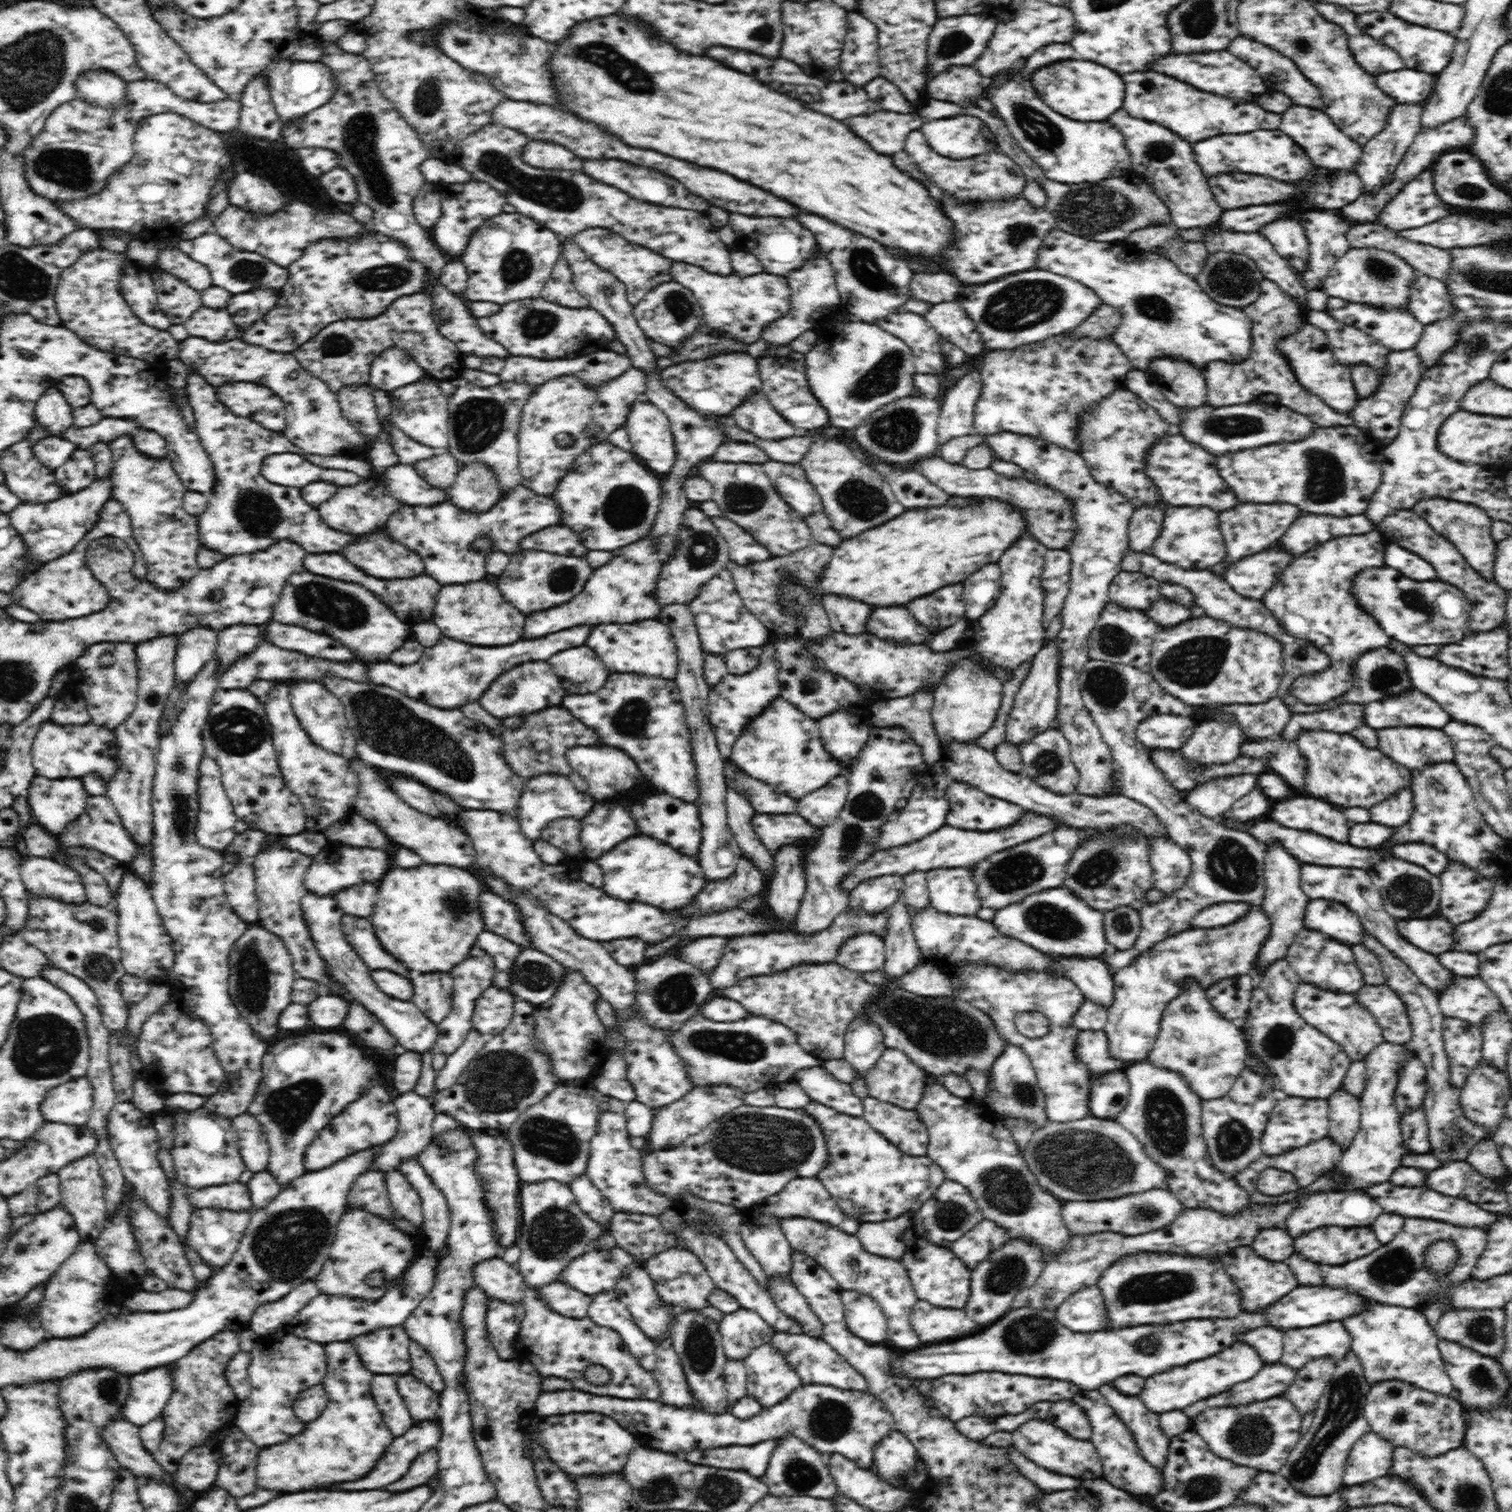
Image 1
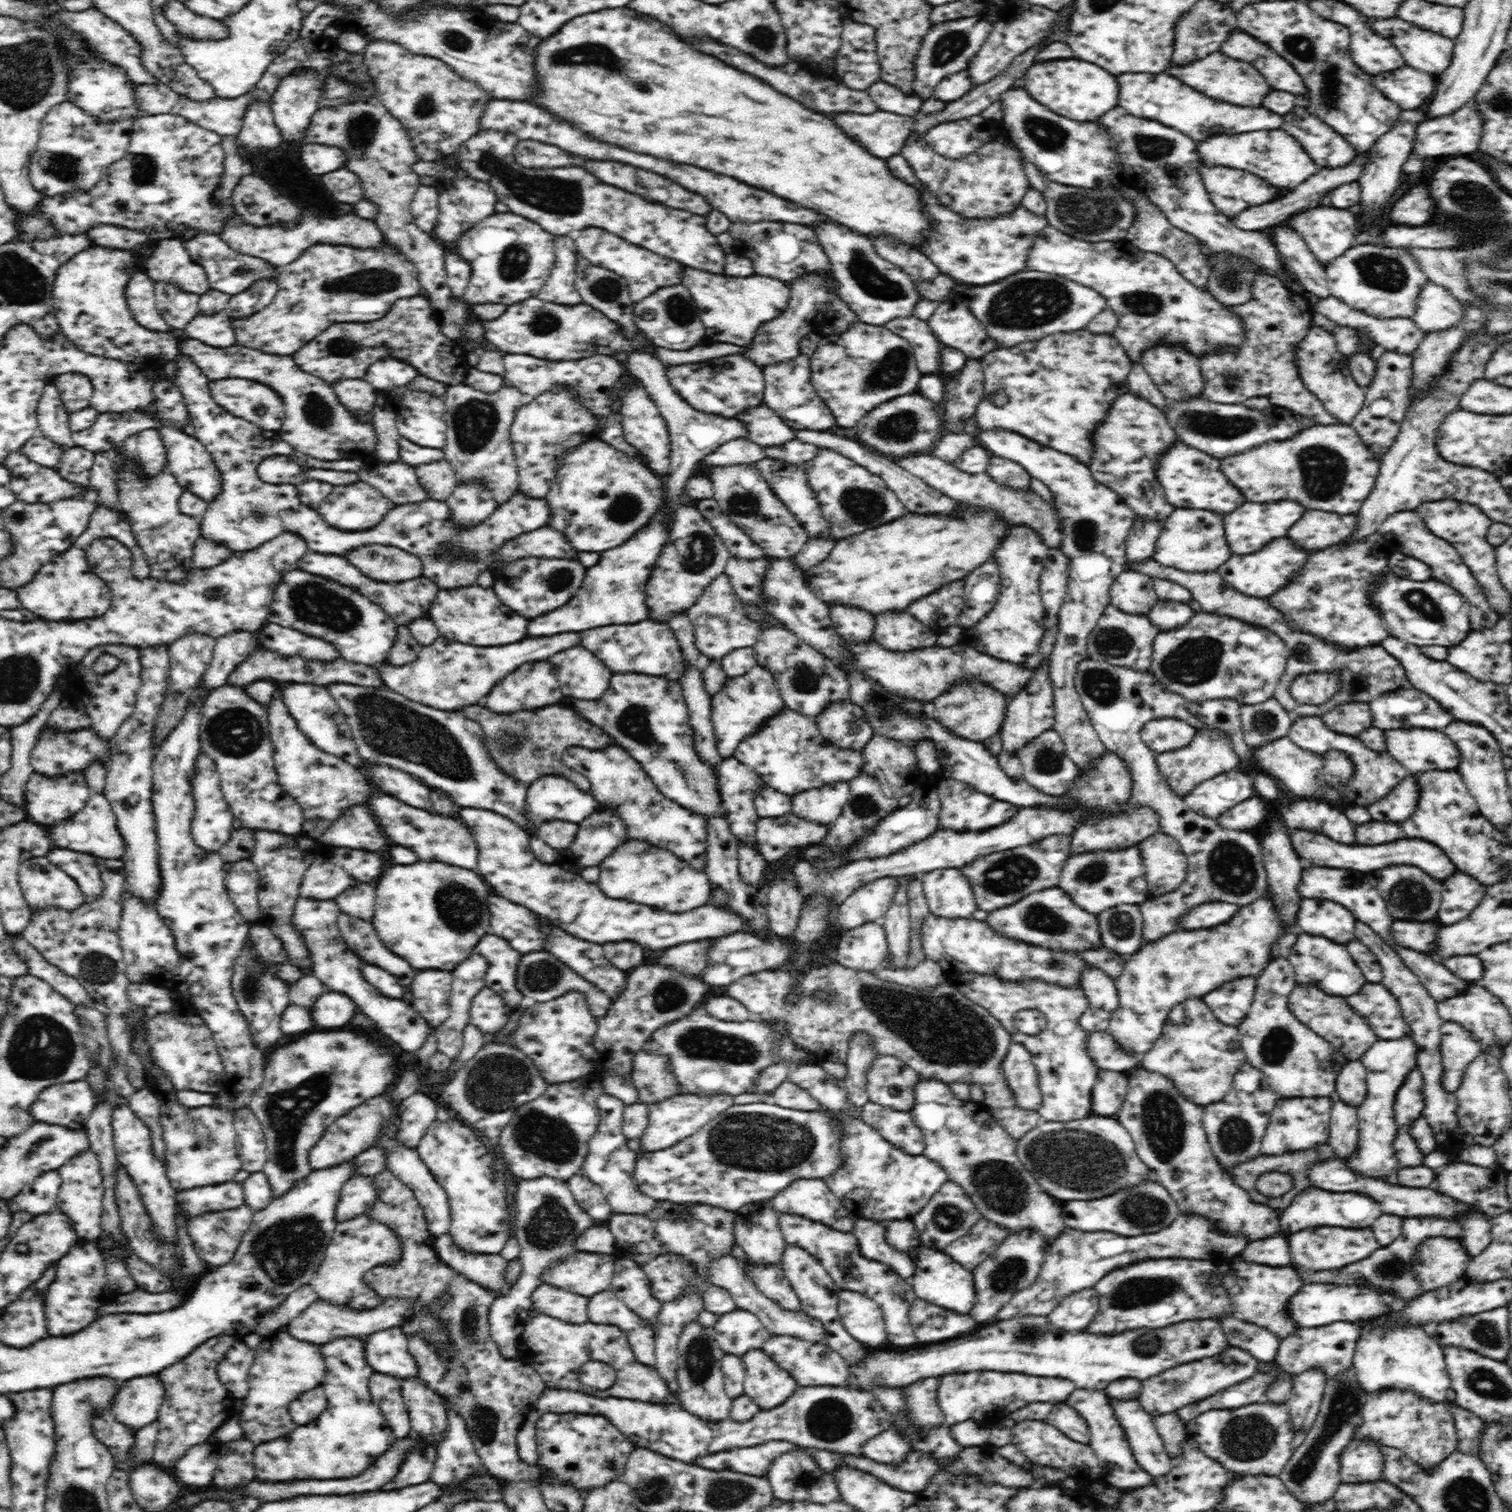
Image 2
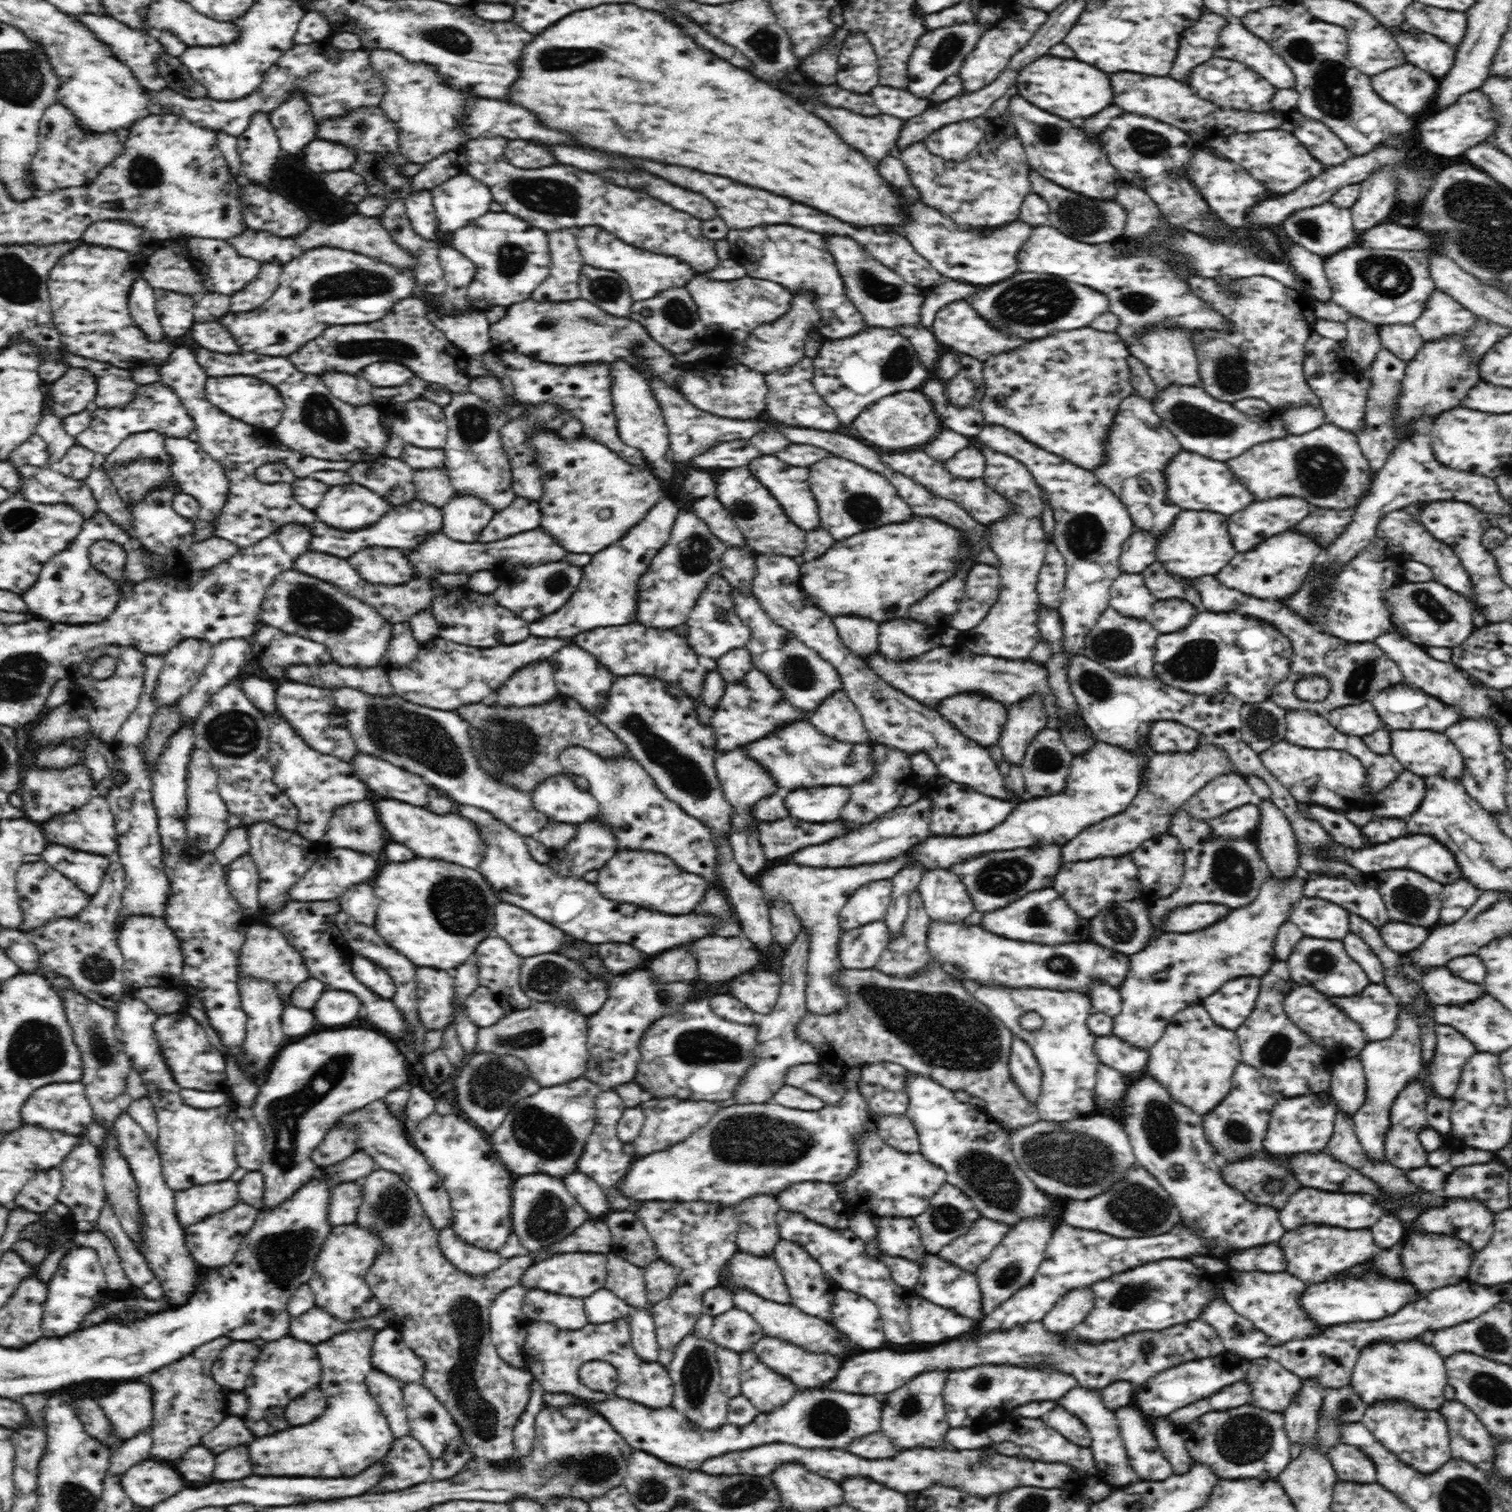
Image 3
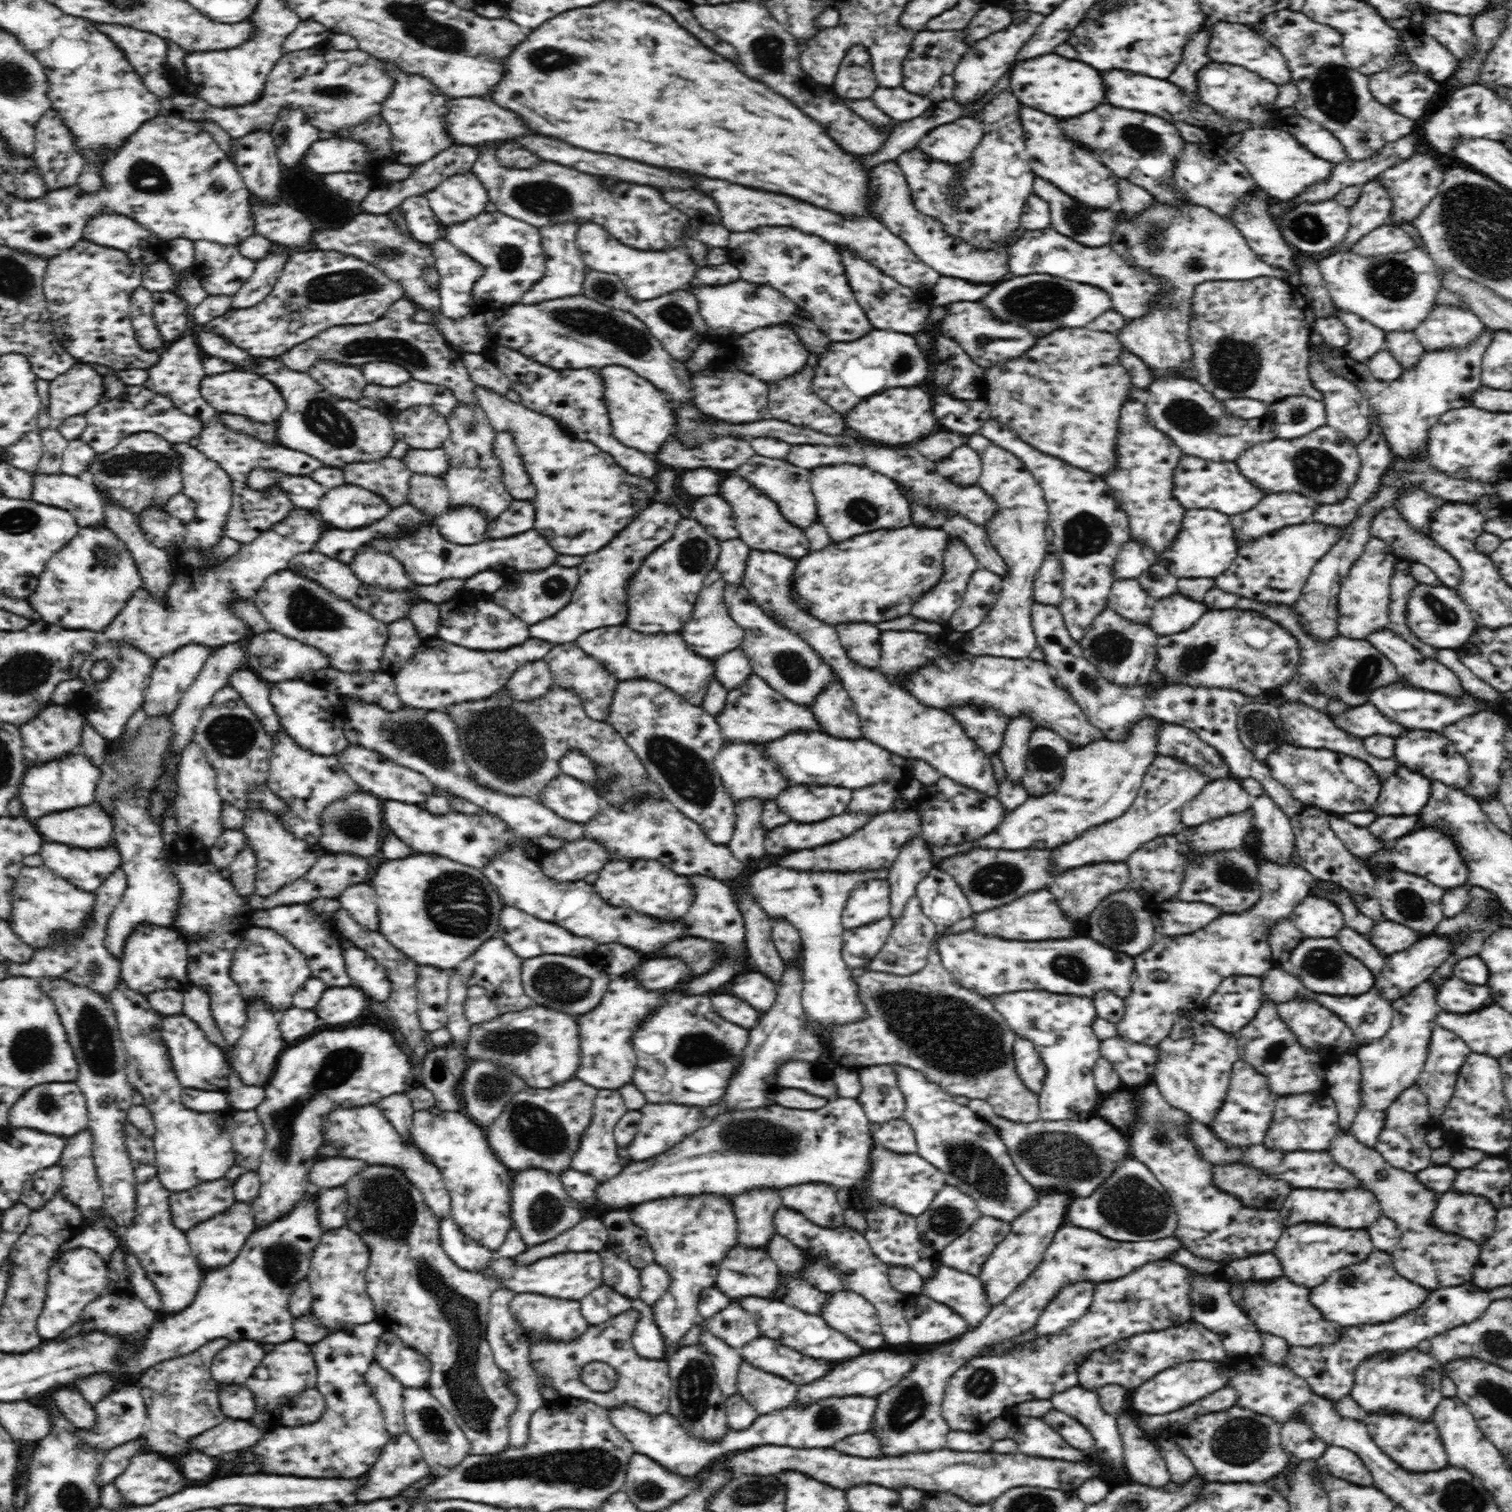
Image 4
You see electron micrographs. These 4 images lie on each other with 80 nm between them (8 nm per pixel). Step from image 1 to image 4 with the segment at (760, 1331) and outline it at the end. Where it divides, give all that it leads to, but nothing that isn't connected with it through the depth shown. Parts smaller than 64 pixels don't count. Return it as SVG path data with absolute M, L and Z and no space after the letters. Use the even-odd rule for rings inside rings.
M732 1300L722 1312L714 1314L706 1322L708 1322L708 1330L714 1337L737 1349L760 1337L758 1324L738 1300Z

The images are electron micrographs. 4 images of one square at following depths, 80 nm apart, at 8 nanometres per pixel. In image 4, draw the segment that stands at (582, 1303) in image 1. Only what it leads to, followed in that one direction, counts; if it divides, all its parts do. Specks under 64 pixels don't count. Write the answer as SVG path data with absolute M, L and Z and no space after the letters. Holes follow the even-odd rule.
M517 1294L516 1298L509 1302L509 1310L512 1317L520 1323L520 1327L527 1332L529 1342L534 1338L547 1336L549 1340L558 1342L570 1342L578 1336L582 1336L589 1328L589 1323L581 1312L580 1301L568 1298L552 1298L540 1294Z

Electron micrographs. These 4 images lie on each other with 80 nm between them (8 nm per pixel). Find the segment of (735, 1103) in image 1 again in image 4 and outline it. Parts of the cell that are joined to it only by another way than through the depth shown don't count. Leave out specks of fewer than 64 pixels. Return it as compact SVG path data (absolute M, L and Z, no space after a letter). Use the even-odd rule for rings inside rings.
M646 1102L639 1112L641 1119L636 1136L627 1146L630 1160L644 1162L648 1158L654 1158L666 1150L670 1150L674 1144L678 1144L684 1137L690 1136L704 1120L704 1115L698 1106L680 1105L674 1102L652 1103Z

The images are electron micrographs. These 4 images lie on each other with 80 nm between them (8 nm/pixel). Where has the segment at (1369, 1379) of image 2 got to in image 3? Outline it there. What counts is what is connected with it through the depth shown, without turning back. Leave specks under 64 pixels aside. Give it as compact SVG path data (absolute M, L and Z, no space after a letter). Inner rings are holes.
M1416 1338L1406 1340L1406 1342L1372 1342L1362 1348L1355 1362L1351 1386L1354 1393L1368 1405L1374 1402L1386 1402L1386 1400L1403 1400L1420 1410L1422 1408L1423 1410L1439 1410L1445 1401L1445 1390L1448 1386L1445 1359L1432 1345L1426 1345Z

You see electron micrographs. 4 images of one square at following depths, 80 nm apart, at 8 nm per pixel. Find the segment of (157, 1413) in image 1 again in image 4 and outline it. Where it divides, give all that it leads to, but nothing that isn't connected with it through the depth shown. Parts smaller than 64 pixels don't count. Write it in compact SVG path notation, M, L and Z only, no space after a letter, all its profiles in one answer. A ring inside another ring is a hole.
M124 1384L124 1388L116 1390L93 1405L96 1413L96 1424L89 1429L78 1429L75 1433L83 1442L89 1444L95 1450L108 1451L126 1442L146 1436L150 1430L150 1421L147 1417L145 1399L138 1385Z

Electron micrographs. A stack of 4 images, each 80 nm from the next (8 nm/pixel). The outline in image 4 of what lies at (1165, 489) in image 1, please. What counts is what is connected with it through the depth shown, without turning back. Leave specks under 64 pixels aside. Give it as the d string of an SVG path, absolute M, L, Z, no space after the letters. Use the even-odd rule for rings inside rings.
M1183 454L1174 470L1174 490L1176 500L1187 510L1214 508L1224 514L1236 514L1252 510L1262 498L1262 490L1258 490L1246 476L1240 474L1234 461L1212 462L1200 457Z

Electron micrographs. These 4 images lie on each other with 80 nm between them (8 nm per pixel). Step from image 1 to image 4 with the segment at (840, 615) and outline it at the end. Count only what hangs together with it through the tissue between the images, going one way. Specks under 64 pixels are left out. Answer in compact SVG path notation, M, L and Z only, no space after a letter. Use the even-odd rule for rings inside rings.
M860 622L860 624L838 624L838 636L848 658L860 666L878 669L880 662L880 632L876 626Z

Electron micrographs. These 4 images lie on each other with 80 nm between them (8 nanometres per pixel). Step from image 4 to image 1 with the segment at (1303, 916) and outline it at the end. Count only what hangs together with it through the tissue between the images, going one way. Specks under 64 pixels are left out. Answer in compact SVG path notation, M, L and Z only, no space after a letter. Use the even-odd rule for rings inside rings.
M1310 898L1309 902L1304 920L1306 929L1316 930L1347 945L1362 944L1364 928L1355 913L1335 901Z

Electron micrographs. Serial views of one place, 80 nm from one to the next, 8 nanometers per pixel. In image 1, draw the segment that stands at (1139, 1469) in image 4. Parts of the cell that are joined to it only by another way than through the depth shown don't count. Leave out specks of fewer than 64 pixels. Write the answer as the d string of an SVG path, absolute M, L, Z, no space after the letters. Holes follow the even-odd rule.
M1112 1382L1100 1386L1102 1396L1106 1398L1108 1406L1122 1418L1122 1422L1132 1432L1141 1457L1154 1468L1163 1470L1168 1456L1170 1438L1162 1431L1159 1425L1159 1414L1150 1412L1140 1396L1124 1396L1116 1391Z

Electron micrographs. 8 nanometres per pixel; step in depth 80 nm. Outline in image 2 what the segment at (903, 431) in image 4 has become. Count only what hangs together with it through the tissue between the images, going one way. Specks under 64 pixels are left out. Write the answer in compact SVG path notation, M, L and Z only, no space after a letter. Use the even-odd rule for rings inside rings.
M918 392L891 398L861 418L856 426L858 442L866 447L872 446L876 453L880 452L891 460L930 453L942 434L942 414L936 412L936 406L938 404Z

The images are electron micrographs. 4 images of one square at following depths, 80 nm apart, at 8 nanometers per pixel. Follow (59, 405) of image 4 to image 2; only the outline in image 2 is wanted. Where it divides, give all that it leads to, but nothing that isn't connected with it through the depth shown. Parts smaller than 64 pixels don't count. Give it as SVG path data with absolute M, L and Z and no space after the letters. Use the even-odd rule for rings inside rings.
M61 374L52 384L58 388L64 408L68 412L76 412L92 405L92 382L86 375Z

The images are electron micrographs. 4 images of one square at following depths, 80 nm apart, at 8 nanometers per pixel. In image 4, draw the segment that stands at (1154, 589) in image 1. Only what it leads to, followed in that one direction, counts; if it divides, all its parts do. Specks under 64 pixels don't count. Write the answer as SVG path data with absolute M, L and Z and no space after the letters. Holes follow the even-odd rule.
M1138 579L1115 580L1107 598L1107 608L1122 618L1148 625L1157 600L1146 594Z

